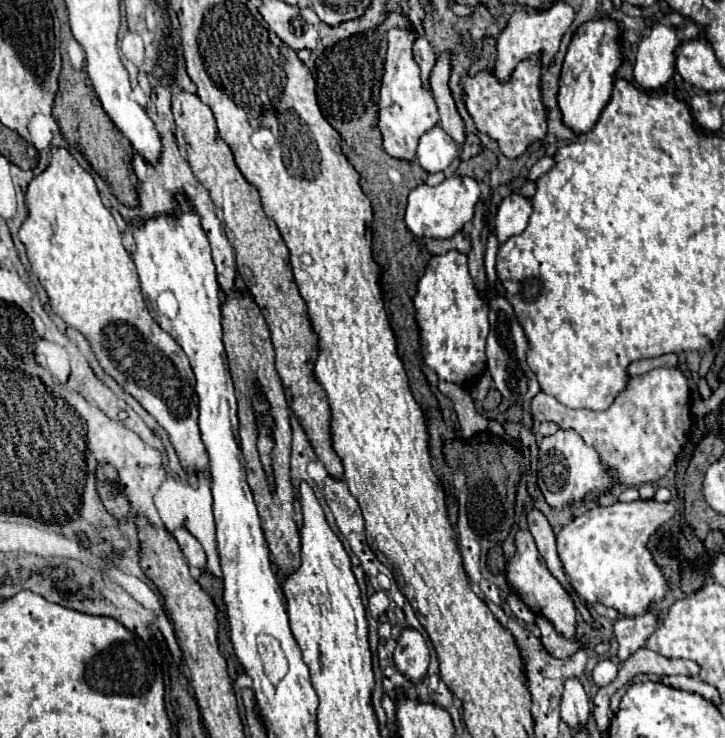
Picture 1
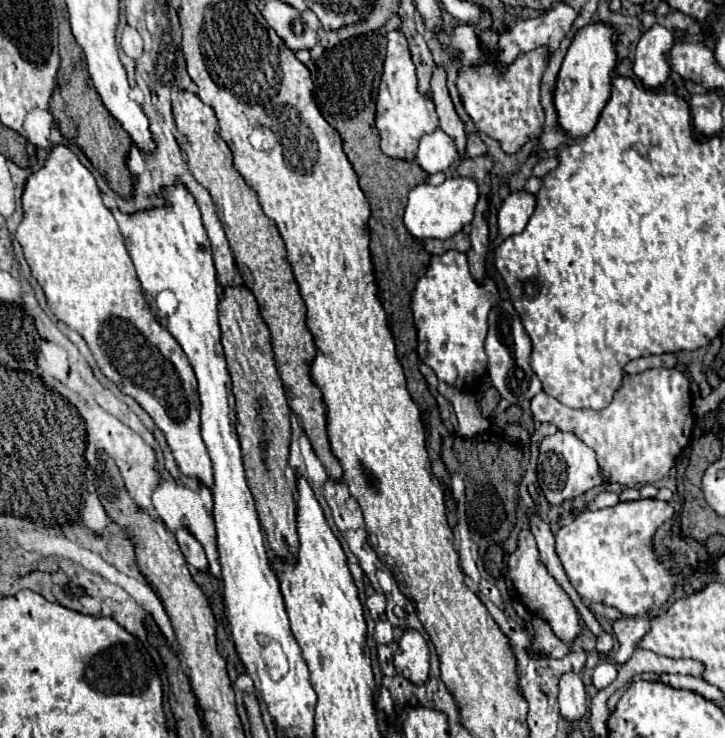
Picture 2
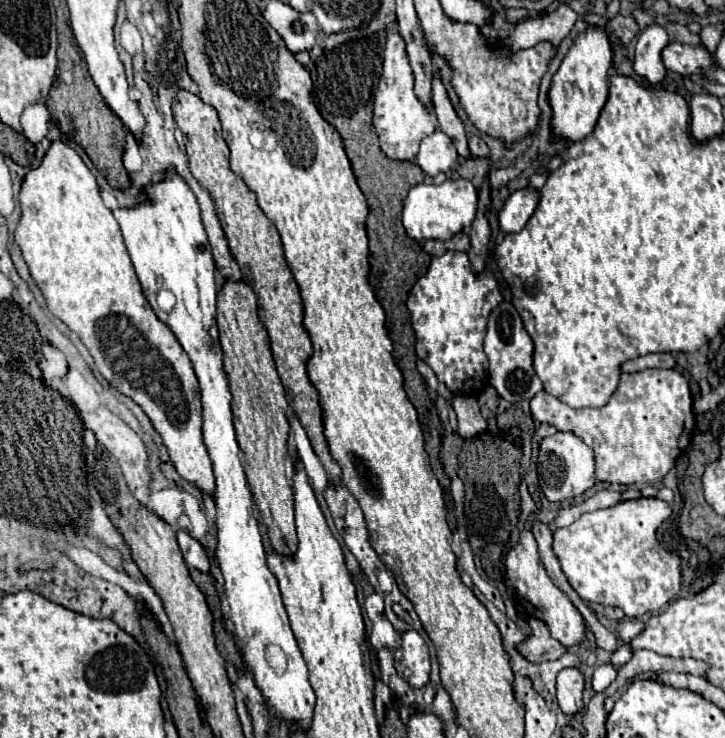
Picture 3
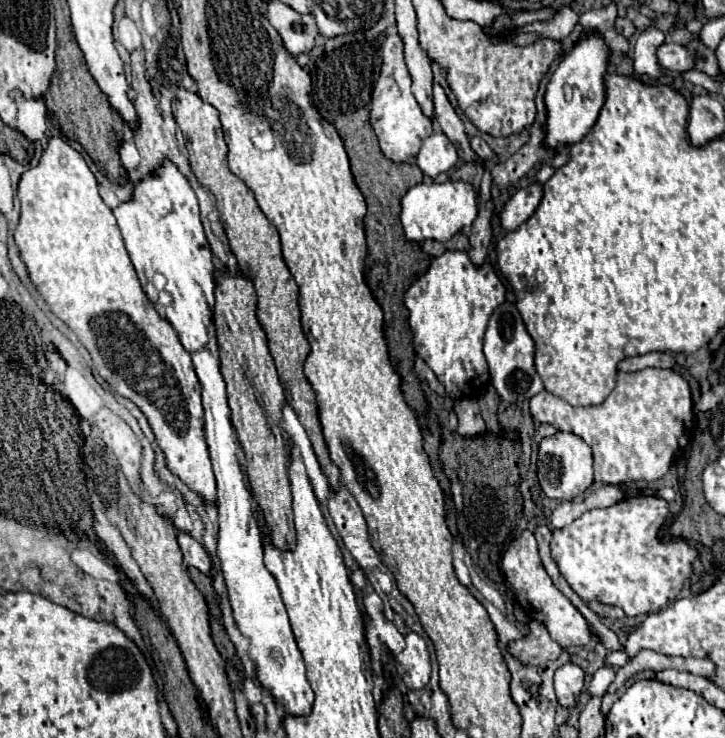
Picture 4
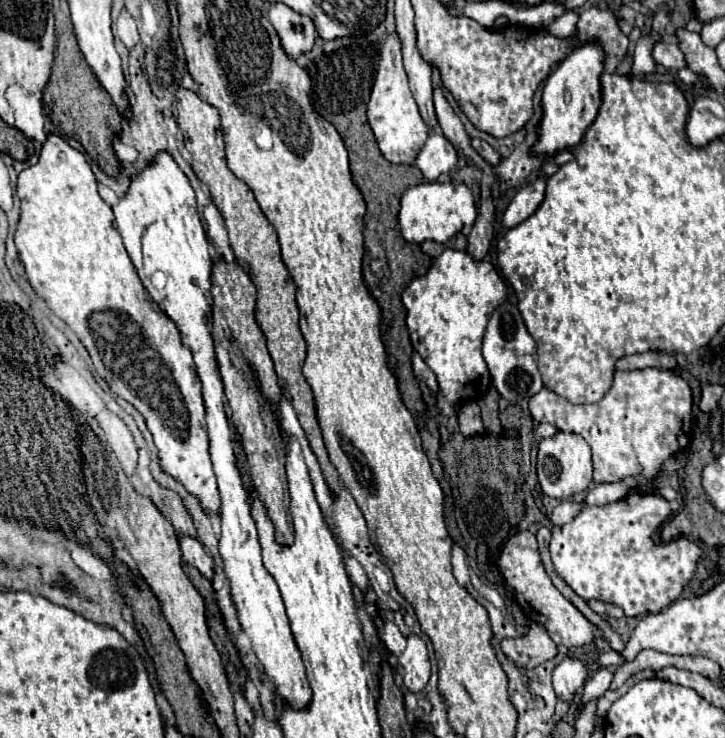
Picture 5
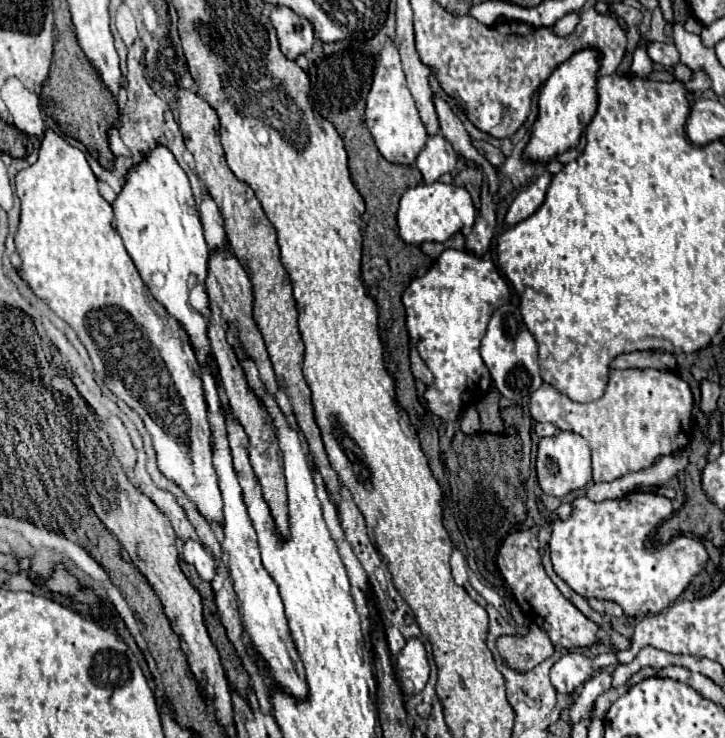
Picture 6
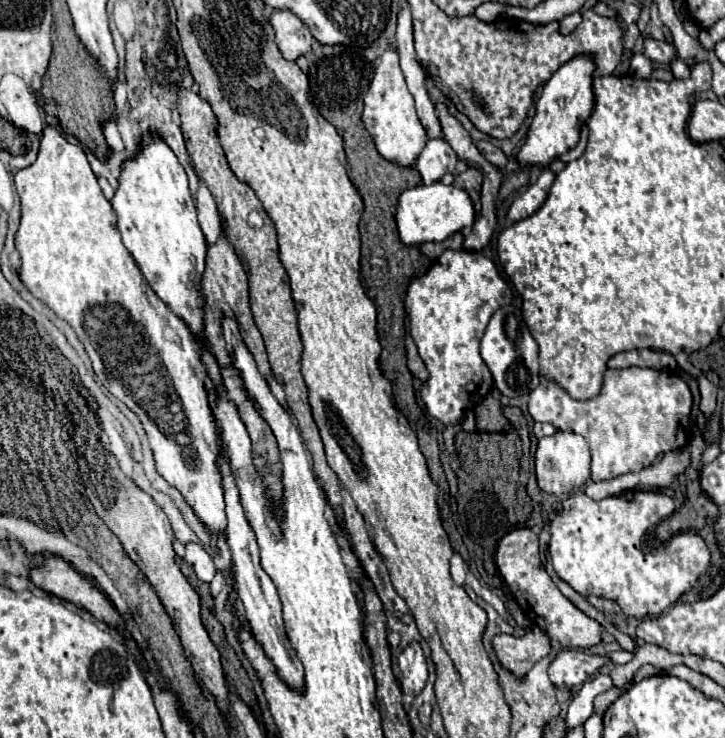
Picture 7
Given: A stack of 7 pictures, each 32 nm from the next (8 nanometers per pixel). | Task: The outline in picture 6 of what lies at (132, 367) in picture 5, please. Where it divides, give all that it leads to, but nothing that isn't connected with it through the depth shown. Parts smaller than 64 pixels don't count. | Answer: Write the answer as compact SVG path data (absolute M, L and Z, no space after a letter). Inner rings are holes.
M48 128L44 132L36 164L16 174L16 194L22 202L20 226L16 232L16 250L22 258L22 280L50 306L56 316L74 328L90 354L98 378L116 398L124 400L144 420L156 450L158 470L182 488L182 492L196 504L202 518L210 524L222 526L224 504L212 464L212 430L202 390L202 368L190 342L186 340L186 350L182 346L184 328L180 322L170 316L158 300L154 300L136 272L136 266L116 232L112 206L98 192L98 180L90 170L86 154Z

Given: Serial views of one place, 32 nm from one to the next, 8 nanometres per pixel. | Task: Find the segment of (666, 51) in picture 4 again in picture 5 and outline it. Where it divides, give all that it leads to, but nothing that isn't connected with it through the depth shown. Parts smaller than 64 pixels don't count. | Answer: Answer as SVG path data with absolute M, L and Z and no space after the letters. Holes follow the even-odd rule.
M658 42L654 44L652 48L652 58L656 60L656 64L664 66L666 70L678 70L682 66L686 66L684 58L682 58L682 52L678 48L678 44L674 42Z

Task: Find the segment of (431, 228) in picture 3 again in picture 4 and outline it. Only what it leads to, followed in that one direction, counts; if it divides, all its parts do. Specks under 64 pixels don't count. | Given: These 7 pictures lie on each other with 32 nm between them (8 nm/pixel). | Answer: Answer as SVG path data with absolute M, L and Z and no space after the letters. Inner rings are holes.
M458 180L458 182L428 182L412 186L404 198L402 198L402 212L400 212L400 224L404 228L404 236L412 242L424 242L424 240L450 240L456 232L460 232L464 226L470 226L476 218L476 194L470 184Z

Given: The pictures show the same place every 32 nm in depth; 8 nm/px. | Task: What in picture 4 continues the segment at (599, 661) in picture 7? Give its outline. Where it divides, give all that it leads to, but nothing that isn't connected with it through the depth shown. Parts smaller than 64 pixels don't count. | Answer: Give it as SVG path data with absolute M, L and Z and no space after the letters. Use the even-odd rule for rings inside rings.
M620 650L620 652L610 652L610 654L604 658L604 664L614 666L614 668L622 668L626 662L628 662L628 656L626 656L624 650ZM568 662L554 672L554 690L562 706L572 708L576 704L576 698L584 688L584 676L584 670L574 662Z

